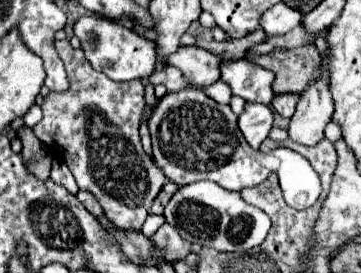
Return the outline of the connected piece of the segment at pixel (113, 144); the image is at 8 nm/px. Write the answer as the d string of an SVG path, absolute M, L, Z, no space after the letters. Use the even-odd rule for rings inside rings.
M68 40L54 42L60 58L64 60L70 90L68 92L50 92L48 98L42 104L44 118L32 128L36 138L56 156L60 158L74 174L80 190L86 190L96 196L100 202L104 214L120 228L136 228L140 230L152 202L156 200L156 194L160 194L162 186L168 182L164 178L164 172L152 162L152 156L148 156L142 150L140 144L140 118L144 112L144 86L140 80L130 82L112 82L106 74L100 74L98 70L92 70L90 62L84 58L84 52L78 48L72 48Z

